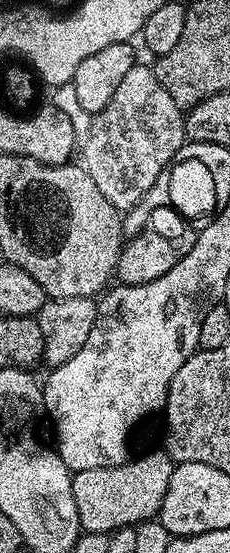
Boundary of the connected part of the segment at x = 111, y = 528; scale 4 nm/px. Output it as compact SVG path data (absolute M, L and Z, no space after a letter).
M163 450L148 452L145 456L133 455L125 464L102 466L94 470L82 470L72 478L74 506L78 508L78 522L85 533L93 532L99 536L117 532L119 528L139 526L146 520L159 517L162 498L166 498L166 486L170 486L170 474L174 462Z

